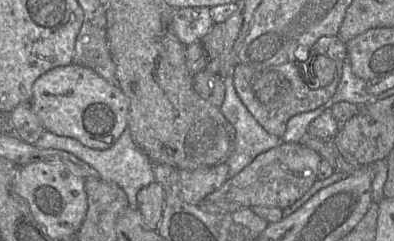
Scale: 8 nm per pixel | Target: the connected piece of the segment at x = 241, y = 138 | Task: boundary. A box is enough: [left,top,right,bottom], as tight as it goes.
[222,75,281,178]

